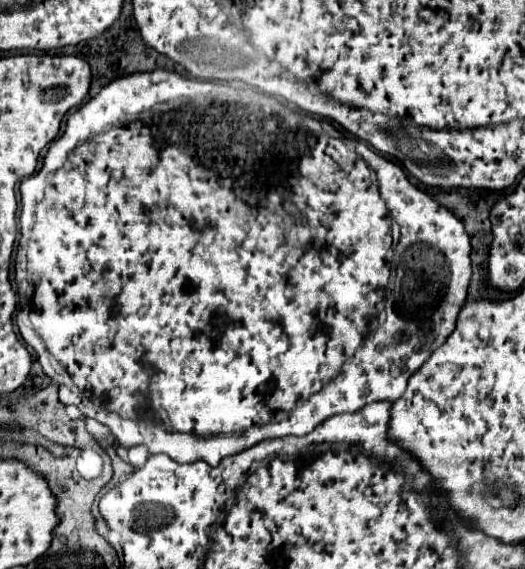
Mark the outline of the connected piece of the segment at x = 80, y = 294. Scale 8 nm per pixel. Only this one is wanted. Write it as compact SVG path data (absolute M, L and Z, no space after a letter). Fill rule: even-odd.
M168 70L136 72L136 74L130 74L130 76L116 78L108 86L104 86L90 102L80 106L76 112L72 112L68 116L64 134L50 146L48 154L44 156L42 168L36 174L22 180L22 184L20 184L20 192L22 192L20 232L22 232L22 240L20 240L18 254L16 254L16 284L18 284L16 324L18 324L18 330L20 330L22 338L24 338L24 342L30 344L36 350L38 362L40 362L42 370L46 372L46 376L50 376L60 386L62 404L74 404L74 406L78 406L82 410L84 416L94 418L94 420L102 422L104 426L108 426L110 432L116 436L116 440L124 448L146 446L150 454L168 454L170 458L174 458L178 462L204 460L210 466L218 466L222 458L238 454L242 450L248 450L248 448L256 446L262 440L284 438L284 436L306 436L316 426L320 426L322 422L326 422L328 418L332 418L336 414L356 412L356 410L364 408L370 402L382 402L382 400L394 402L394 400L398 400L406 390L408 378L428 360L428 356L452 334L452 330L456 326L456 316L458 316L458 312L460 312L460 308L462 308L462 304L466 300L466 290L468 290L468 282L470 282L470 276L472 276L472 268L470 268L470 236L466 234L464 224L452 212L448 212L444 206L436 204L426 192L418 190L406 178L406 174L404 174L404 170L400 165L391 160L384 160L382 156L378 156L378 158L374 156L374 160L368 166L368 160L364 160L364 156L358 154L358 148L356 148L358 142L356 140L354 140L354 144L350 144L348 138L334 136L334 134L342 134L342 132L338 132L326 120L316 120L310 114L304 116L304 112L300 108L296 108L296 106L292 106L292 108L288 106L288 120L286 120L286 106L274 96L266 96L266 94L262 94L258 90L252 90L252 88L230 88L226 84L216 86L214 82L184 78L184 76L180 76L176 72L168 72ZM372 170L376 172L380 182L372 180ZM388 216L396 224L400 224L400 242L396 246L396 264L394 264L392 278L390 278L390 262L388 262L388 256L390 256L392 248L388 248L386 254L384 254L384 248L382 248L382 254L368 256L368 228L370 230L374 230L374 228L384 230L384 226L368 226L368 224L384 224L384 218L388 218ZM382 308L384 308L384 320L380 320L380 326L378 326L378 314L380 314Z

